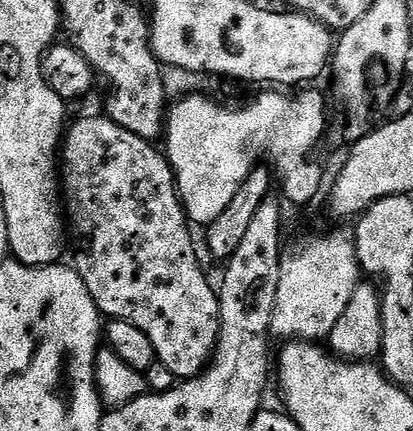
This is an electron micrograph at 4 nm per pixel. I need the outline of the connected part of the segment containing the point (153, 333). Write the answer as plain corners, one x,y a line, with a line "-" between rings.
107,115
82,117
73,128
71,125
67,129
62,140
62,159
58,164
62,204
66,209
70,248
76,251
76,273
86,282
86,290
90,290
98,311
105,317
138,326
150,338
159,363
166,365
177,378
191,378
208,367
216,350
220,298
214,284
200,269
196,244
192,241
193,229
180,203
172,166
167,155
156,147
153,141
122,130

